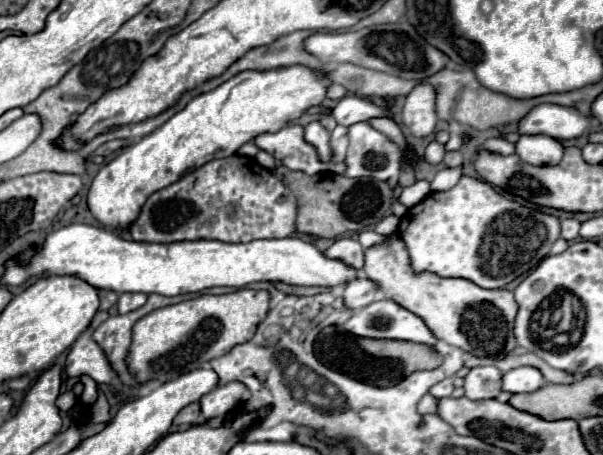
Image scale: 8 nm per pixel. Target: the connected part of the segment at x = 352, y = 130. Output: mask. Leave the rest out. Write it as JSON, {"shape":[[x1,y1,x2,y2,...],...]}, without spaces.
{"shape":[[360,122,348,128,348,154,346,176,350,178,376,178,390,188,398,184,400,176,400,148,386,134,372,128,368,122]]}

